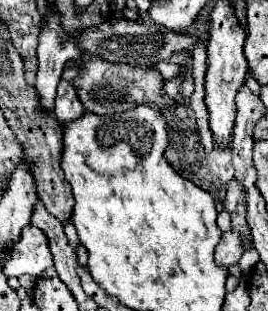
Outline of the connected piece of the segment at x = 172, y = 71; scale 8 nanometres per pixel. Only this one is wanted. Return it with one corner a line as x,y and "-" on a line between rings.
169,61
159,63
159,65
153,65
153,67
155,67
155,69
157,69
165,79
167,79
167,77
173,77
173,75
177,77
177,75
181,73
181,67
179,67
179,65
175,65
175,63
169,63

